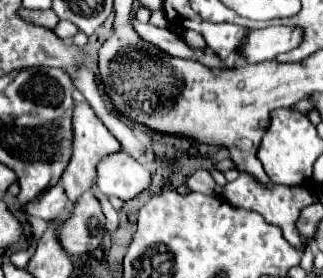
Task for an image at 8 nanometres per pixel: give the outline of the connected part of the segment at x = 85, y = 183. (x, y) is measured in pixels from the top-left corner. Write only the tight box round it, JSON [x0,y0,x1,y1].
[62,101,120,203]

